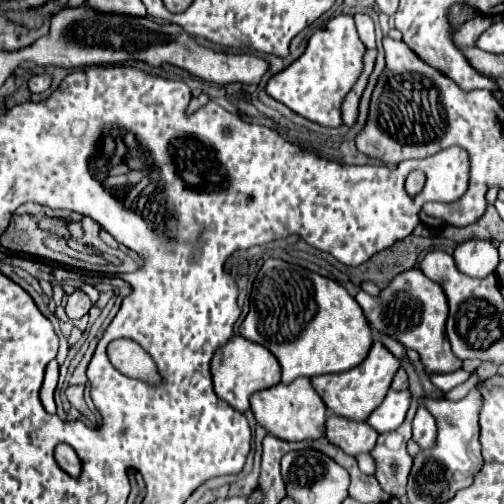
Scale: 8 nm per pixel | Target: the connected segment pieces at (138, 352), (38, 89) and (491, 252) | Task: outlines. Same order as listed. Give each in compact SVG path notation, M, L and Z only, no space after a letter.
M114 340L108 346L108 358L122 374L130 378L140 378L146 382L158 382L156 364L150 354L134 340Z
M47 73L33 75L27 82L29 91L34 93L41 93L51 85L52 77Z
M466 240L456 246L454 250L454 262L460 272L472 278L484 278L496 272L496 266L500 262L498 250L488 240Z

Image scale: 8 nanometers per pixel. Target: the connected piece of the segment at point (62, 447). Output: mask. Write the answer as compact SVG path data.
M58 444L54 450L54 458L58 466L68 472L72 478L76 478L82 472L82 460L76 456L76 450L68 444Z

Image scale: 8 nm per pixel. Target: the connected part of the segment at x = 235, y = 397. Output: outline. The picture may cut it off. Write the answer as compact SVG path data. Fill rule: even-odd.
M236 334L224 348L216 350L212 358L212 378L214 378L214 392L218 394L218 398L228 402L238 412L246 412L250 410L250 396L254 392L272 388L280 382L280 364L268 348Z

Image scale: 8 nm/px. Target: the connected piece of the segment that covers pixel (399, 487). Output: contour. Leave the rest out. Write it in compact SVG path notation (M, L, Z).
M412 400L404 424L392 432L380 434L376 448L372 450L372 456L378 464L376 478L382 490L394 498L406 494L406 482L412 468L412 458L406 452L406 442L412 438L412 418L416 414L416 408L418 404Z

